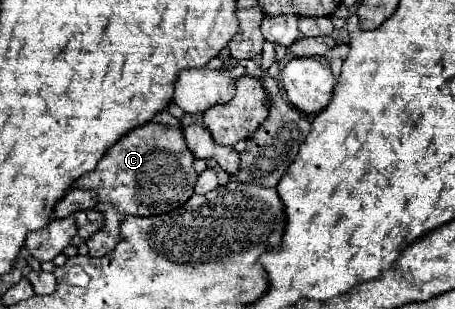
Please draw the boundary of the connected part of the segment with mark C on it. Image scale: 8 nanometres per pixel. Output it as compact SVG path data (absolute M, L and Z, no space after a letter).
M149 121L123 135L91 173L85 173L71 185L71 189L91 189L99 197L97 209L103 215L103 227L87 239L89 255L107 255L117 245L119 221L123 215L161 215L169 207L185 203L193 195L197 181L193 161L195 157L179 127Z

